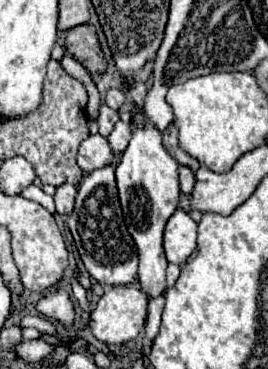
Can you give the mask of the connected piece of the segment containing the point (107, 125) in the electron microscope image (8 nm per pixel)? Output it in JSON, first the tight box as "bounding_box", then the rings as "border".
{"bounding_box":[98,105,120,137],"border":[[[102,105],[102,107],[100,107],[100,117],[98,117],[100,135],[108,137],[108,135],[110,135],[110,131],[114,129],[114,123],[116,123],[118,119],[120,119],[120,117],[118,117],[118,113],[116,113],[116,111],[112,111],[108,105]]]}

